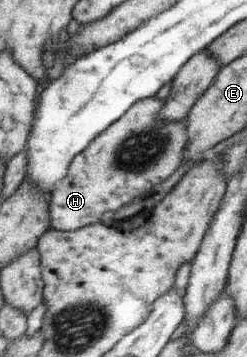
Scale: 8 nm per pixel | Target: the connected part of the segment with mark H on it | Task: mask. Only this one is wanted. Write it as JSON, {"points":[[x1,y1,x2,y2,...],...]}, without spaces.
{"points":[[154,96,133,102,123,117,111,123,108,129,85,147,82,155,70,163,70,175,54,187,48,201,50,226,58,231,72,231,94,224,100,213,126,205,132,197,146,193,152,185,158,185,174,173,180,163,180,155,185,150,185,118,178,121,158,118,163,100]]}

